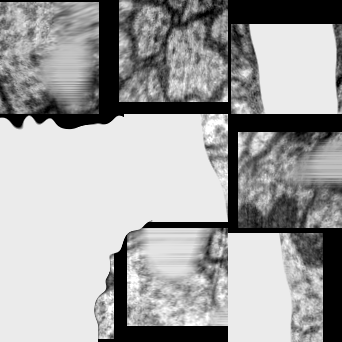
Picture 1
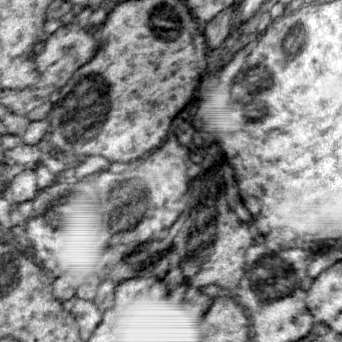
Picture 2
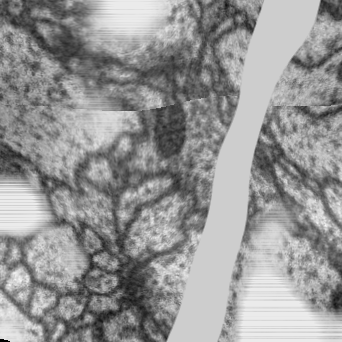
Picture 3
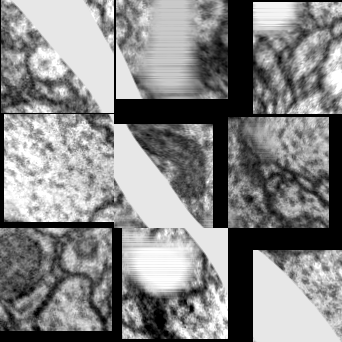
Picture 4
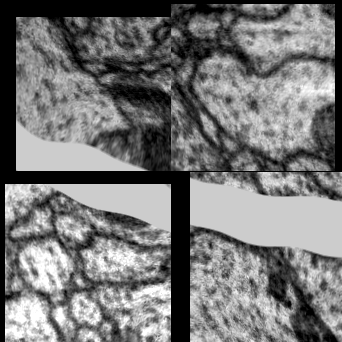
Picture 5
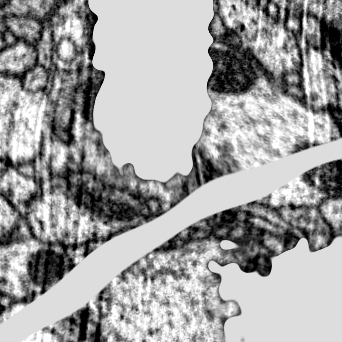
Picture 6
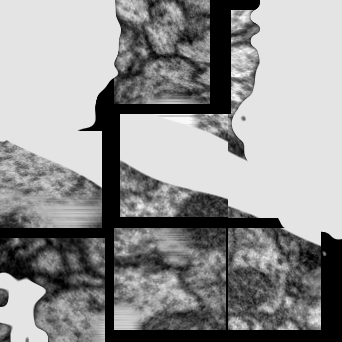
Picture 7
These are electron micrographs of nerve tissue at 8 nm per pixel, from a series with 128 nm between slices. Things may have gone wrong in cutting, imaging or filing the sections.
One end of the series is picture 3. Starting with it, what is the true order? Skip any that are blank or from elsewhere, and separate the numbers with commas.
3, 4, 5, 1, 7, 6, 2

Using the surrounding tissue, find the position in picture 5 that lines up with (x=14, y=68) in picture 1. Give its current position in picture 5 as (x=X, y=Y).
(x=145, y=301)

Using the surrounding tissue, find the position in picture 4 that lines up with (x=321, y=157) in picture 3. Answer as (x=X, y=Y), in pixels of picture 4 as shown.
(x=308, y=152)

